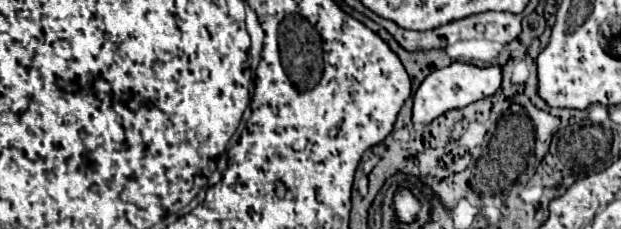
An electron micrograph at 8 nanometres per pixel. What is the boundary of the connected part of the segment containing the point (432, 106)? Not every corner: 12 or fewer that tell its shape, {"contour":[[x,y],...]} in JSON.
{"contour":[[452,62],[424,78],[412,122],[492,96],[500,66]]}

